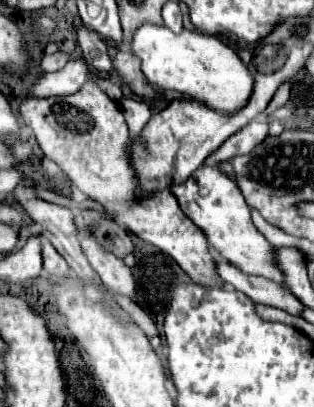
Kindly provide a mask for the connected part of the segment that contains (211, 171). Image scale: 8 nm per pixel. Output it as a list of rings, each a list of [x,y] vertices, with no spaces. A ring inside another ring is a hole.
[[[201,166],[183,184],[173,186],[171,192],[177,196],[181,210],[207,234],[207,240],[217,256],[245,274],[263,276],[287,290],[287,284],[283,284],[283,272],[275,266],[275,246],[253,226],[249,206],[235,180],[219,168]]]

